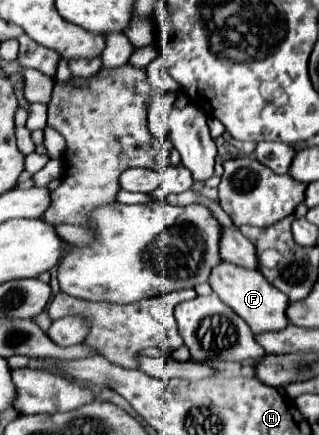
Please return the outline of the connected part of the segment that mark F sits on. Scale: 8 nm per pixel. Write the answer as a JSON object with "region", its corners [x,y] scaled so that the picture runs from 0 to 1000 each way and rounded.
{"region":[[[693,600],[661,641],[655,641],[668,669],[699,687],[699,697],[712,697],[781,752],[799,770],[824,766],[824,761],[887,761],[906,747],[900,733],[900,706],[906,706],[906,683],[881,669],[868,669],[868,660],[856,660],[806,618],[768,618],[730,605],[705,605]]]}

